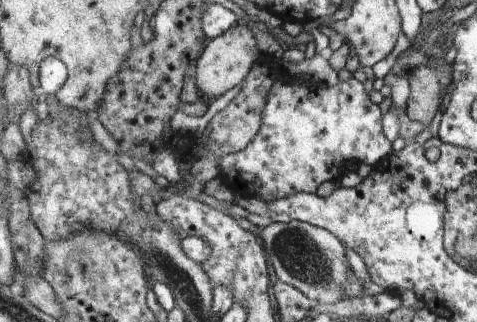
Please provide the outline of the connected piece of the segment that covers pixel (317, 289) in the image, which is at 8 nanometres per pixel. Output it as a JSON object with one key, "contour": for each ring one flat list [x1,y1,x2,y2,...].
{"contour":[[296,220,290,223,272,222,259,231,279,281,296,286,314,303,338,306,346,300,346,284,351,268,346,256,347,246,337,235]]}

